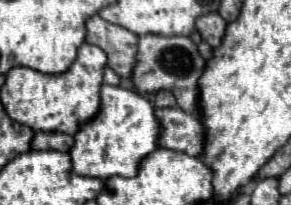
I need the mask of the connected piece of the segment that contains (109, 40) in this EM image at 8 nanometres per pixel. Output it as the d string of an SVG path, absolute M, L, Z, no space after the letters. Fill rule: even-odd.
M89 16L85 28L85 42L99 46L107 54L107 66L121 78L129 78L135 64L137 36L117 24L105 22L99 16Z

